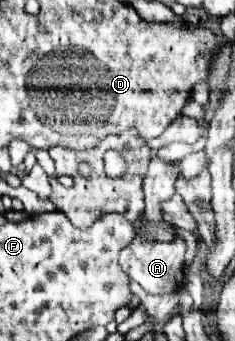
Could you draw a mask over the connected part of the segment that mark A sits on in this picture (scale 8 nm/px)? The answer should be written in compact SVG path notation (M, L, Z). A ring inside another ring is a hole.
M135 236L135 240L121 250L119 264L123 272L141 284L141 288L147 294L167 294L183 286L185 282L185 252L187 244L181 236L175 236L169 244L165 242L143 242L141 236Z

